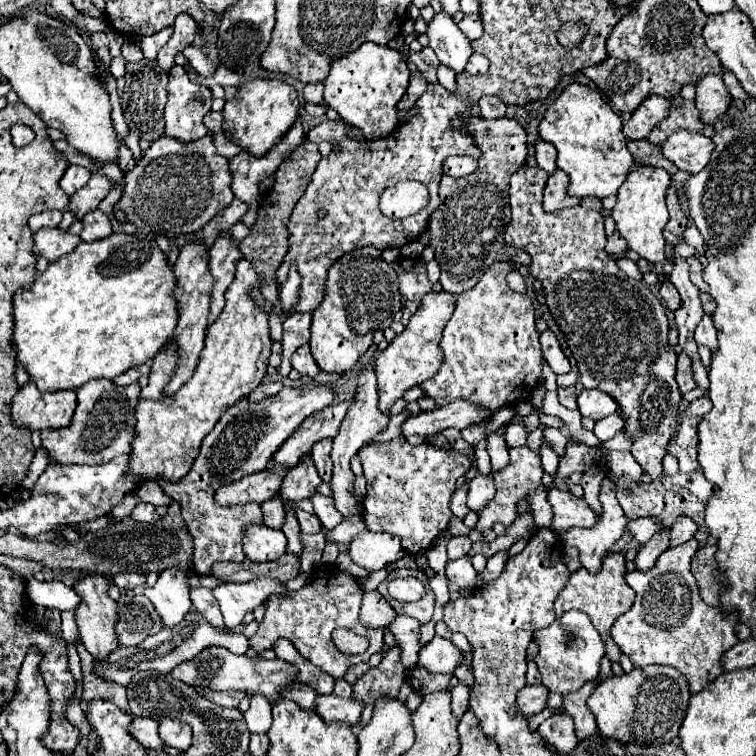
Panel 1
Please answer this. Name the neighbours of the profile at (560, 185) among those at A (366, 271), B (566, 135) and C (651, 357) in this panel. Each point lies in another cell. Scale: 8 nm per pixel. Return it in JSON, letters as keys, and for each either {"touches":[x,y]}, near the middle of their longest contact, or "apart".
{"A":"apart","B":{"touches":[568,183]},"C":{"touches":[543,199]}}

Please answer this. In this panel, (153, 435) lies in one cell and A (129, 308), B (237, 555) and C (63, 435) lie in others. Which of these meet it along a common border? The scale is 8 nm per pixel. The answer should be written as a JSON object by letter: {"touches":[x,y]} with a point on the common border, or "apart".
{"A":{"touches":[159,350]},"B":{"touches":[200,445]},"C":{"touches":[136,421]}}

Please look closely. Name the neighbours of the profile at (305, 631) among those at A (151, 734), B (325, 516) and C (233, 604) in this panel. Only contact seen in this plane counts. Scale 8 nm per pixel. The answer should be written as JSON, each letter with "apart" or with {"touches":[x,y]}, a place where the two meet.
{"A":"apart","B":"apart","C":{"touches":[275,594]}}

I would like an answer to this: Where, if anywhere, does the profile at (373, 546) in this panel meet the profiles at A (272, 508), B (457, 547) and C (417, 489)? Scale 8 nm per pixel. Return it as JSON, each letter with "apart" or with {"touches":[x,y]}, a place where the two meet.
{"A":"apart","B":"apart","C":{"touches":[392,534]}}

